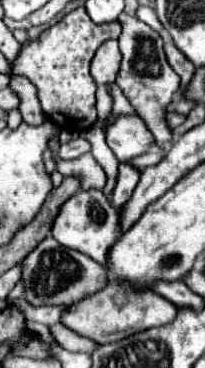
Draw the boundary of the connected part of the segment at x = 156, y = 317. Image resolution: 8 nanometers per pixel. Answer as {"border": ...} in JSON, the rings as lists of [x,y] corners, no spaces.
{"border":[[[108,284],[104,290],[72,304],[70,310],[64,312],[62,324],[80,336],[96,340],[98,344],[110,344],[154,326],[166,326],[174,322],[176,316],[178,308],[156,292],[142,292],[142,296],[136,296],[136,292],[124,292],[124,288],[116,288],[116,284]]]}

